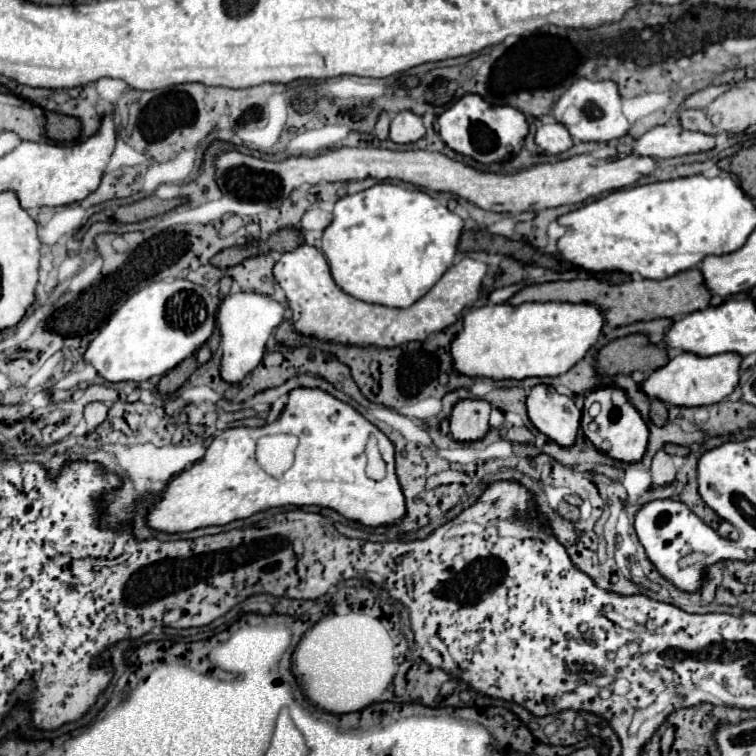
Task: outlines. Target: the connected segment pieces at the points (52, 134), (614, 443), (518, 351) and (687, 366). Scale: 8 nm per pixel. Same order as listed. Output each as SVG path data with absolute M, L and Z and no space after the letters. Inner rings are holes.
M47 112L45 132L55 142L73 142L81 134L81 120L57 112Z
M613 386L601 388L601 390L591 392L585 398L585 412L583 412L581 428L583 428L585 436L593 442L593 446L597 446L597 450L601 450L603 454L607 454L613 460L641 462L641 458L645 456L647 440L649 440L649 428L643 422L643 418L639 416L639 412L629 404L625 392L619 388L613 388ZM593 404L599 404L599 414L595 414L595 416L589 414L589 408Z
M531 302L521 306L487 304L463 316L463 328L451 342L453 368L465 376L493 380L523 380L531 376L559 376L575 366L597 342L605 324L593 304Z
M683 352L671 358L665 366L651 372L645 380L639 382L639 386L649 400L657 398L663 404L673 404L673 406L707 406L713 402L721 402L737 388L739 366L741 366L739 354L717 354L703 358L697 354Z

